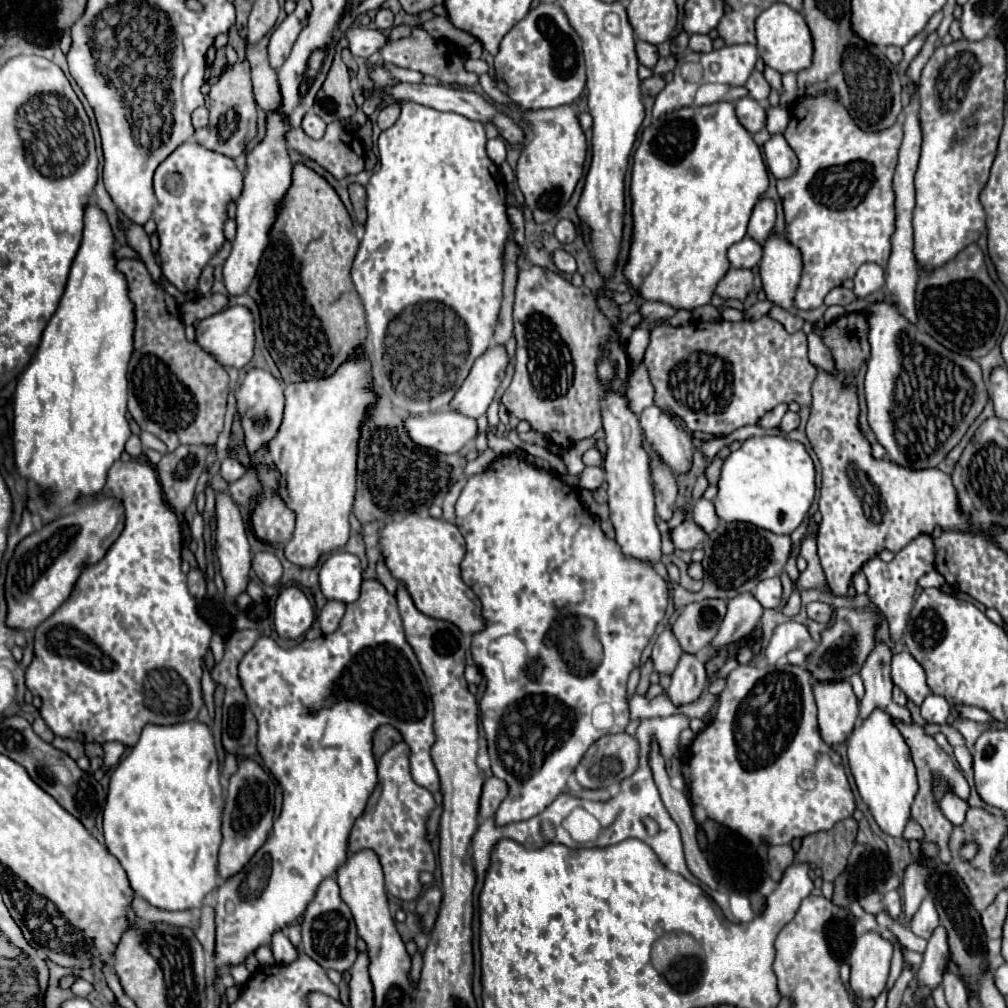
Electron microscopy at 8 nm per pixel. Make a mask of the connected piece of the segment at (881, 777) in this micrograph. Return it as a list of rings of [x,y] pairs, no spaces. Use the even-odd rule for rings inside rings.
[[[875,708],[875,712],[871,712],[867,718],[861,718],[847,738],[847,758],[859,794],[867,802],[875,822],[889,836],[901,836],[917,792],[917,776],[915,764],[911,760],[911,750],[895,726],[893,716],[881,708]]]

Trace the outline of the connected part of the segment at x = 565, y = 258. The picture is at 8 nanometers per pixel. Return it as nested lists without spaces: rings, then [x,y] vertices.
[[[563,250],[555,254],[555,264],[557,264],[559,270],[563,270],[563,272],[567,272],[567,274],[573,274],[573,272],[577,270],[577,264],[575,264],[573,256],[567,254],[567,252],[563,252]]]

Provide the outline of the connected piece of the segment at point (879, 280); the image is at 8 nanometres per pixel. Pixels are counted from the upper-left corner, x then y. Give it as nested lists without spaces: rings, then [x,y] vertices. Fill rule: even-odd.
[[[873,262],[871,264],[863,264],[863,266],[859,266],[853,282],[855,282],[855,288],[853,288],[855,296],[865,298],[871,292],[877,292],[877,290],[883,288],[883,284],[885,284],[883,268],[877,266],[877,264],[873,264]]]

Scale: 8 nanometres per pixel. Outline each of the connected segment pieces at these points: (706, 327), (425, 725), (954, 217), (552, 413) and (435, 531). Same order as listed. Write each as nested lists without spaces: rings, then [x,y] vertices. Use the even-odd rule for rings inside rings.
[[[769,314],[759,320],[741,322],[697,320],[697,324],[687,326],[657,326],[651,330],[643,364],[655,386],[655,404],[679,416],[691,432],[701,430],[709,434],[729,434],[741,426],[759,424],[759,420],[781,402],[811,404],[809,388],[817,372],[807,360],[807,336],[803,332],[789,334],[783,324]]]
[[[365,580],[363,582],[359,600],[347,604],[347,612],[345,612],[337,632],[333,632],[333,634],[319,636],[319,638],[315,638],[311,642],[303,640],[301,644],[297,644],[293,648],[281,648],[273,638],[261,636],[255,642],[255,646],[241,660],[239,676],[241,676],[243,688],[247,692],[249,706],[251,706],[251,710],[253,710],[253,714],[255,714],[255,718],[259,722],[259,744],[257,744],[259,754],[261,754],[265,766],[273,772],[273,776],[279,780],[279,784],[283,788],[283,810],[281,810],[281,816],[275,820],[267,842],[255,852],[255,856],[243,866],[241,872],[237,872],[235,876],[227,878],[217,890],[217,906],[215,906],[215,914],[217,914],[215,916],[215,920],[217,920],[217,956],[215,956],[215,966],[217,966],[217,970],[227,968],[229,964],[241,964],[249,952],[255,952],[263,944],[269,946],[271,944],[271,934],[275,930],[281,930],[283,926],[291,924],[293,920],[297,920],[305,912],[307,904],[313,900],[313,896],[317,892],[317,886],[325,878],[333,876],[335,870],[345,862],[345,858],[347,858],[347,836],[351,832],[351,824],[365,810],[367,798],[371,796],[373,788],[377,786],[377,764],[375,764],[375,756],[373,756],[373,732],[375,732],[375,728],[379,728],[381,724],[395,726],[403,734],[405,742],[411,748],[411,774],[413,774],[413,780],[419,786],[427,788],[429,792],[437,792],[439,790],[439,776],[437,776],[437,770],[435,770],[431,754],[429,754],[429,750],[431,750],[431,746],[435,742],[435,734],[433,734],[433,704],[431,704],[431,696],[429,696],[429,686],[427,686],[425,674],[423,674],[423,670],[421,670],[421,666],[417,662],[417,656],[415,656],[413,648],[405,640],[405,632],[403,632],[397,600],[395,600],[395,596],[391,596],[383,588],[383,584],[379,580]]]
[[[991,36],[979,42],[963,38],[951,42],[949,46],[935,48],[933,56],[921,72],[919,120],[923,122],[923,144],[919,168],[915,174],[917,206],[913,212],[915,256],[921,270],[943,266],[945,262],[955,258],[957,252],[963,250],[967,244],[977,242],[977,238],[985,230],[985,212],[979,202],[979,192],[989,178],[989,170],[997,154],[997,140],[1003,128],[1005,76],[1005,46]]]
[[[531,266],[519,272],[513,318],[517,338],[517,366],[515,376],[501,398],[509,414],[517,416],[519,420],[527,420],[533,430],[545,434],[547,440],[561,448],[571,448],[579,440],[593,436],[597,430],[601,430],[601,388],[597,380],[597,360],[601,356],[599,346],[609,336],[609,322],[599,312],[593,292],[587,286],[573,286],[569,280],[549,272],[547,268]]]
[[[409,514],[401,520],[385,524],[379,530],[379,550],[393,578],[407,588],[415,606],[423,614],[453,622],[463,632],[471,634],[479,632],[485,626],[477,596],[461,580],[459,564],[465,556],[465,540],[455,524],[431,516],[421,518],[419,514]]]

